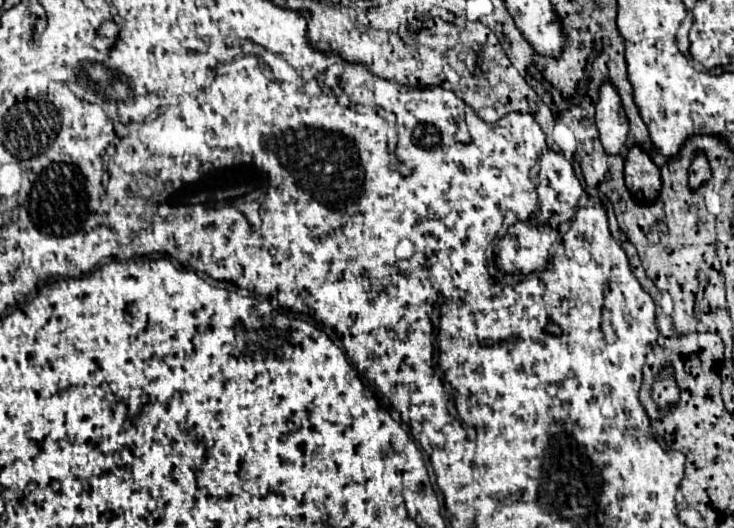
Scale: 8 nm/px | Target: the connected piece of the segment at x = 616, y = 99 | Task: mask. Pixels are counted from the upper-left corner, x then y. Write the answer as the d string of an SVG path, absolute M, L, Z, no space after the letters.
M605 81L599 87L599 101L595 105L595 123L605 151L621 153L627 139L629 123L621 105L621 97L617 95L617 87L611 81Z

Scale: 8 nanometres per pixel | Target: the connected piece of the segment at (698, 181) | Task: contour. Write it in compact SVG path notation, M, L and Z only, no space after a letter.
M695 153L693 163L691 163L691 167L689 167L689 187L691 187L691 189L697 189L697 187L703 185L709 177L711 177L709 161L705 159L703 153Z

